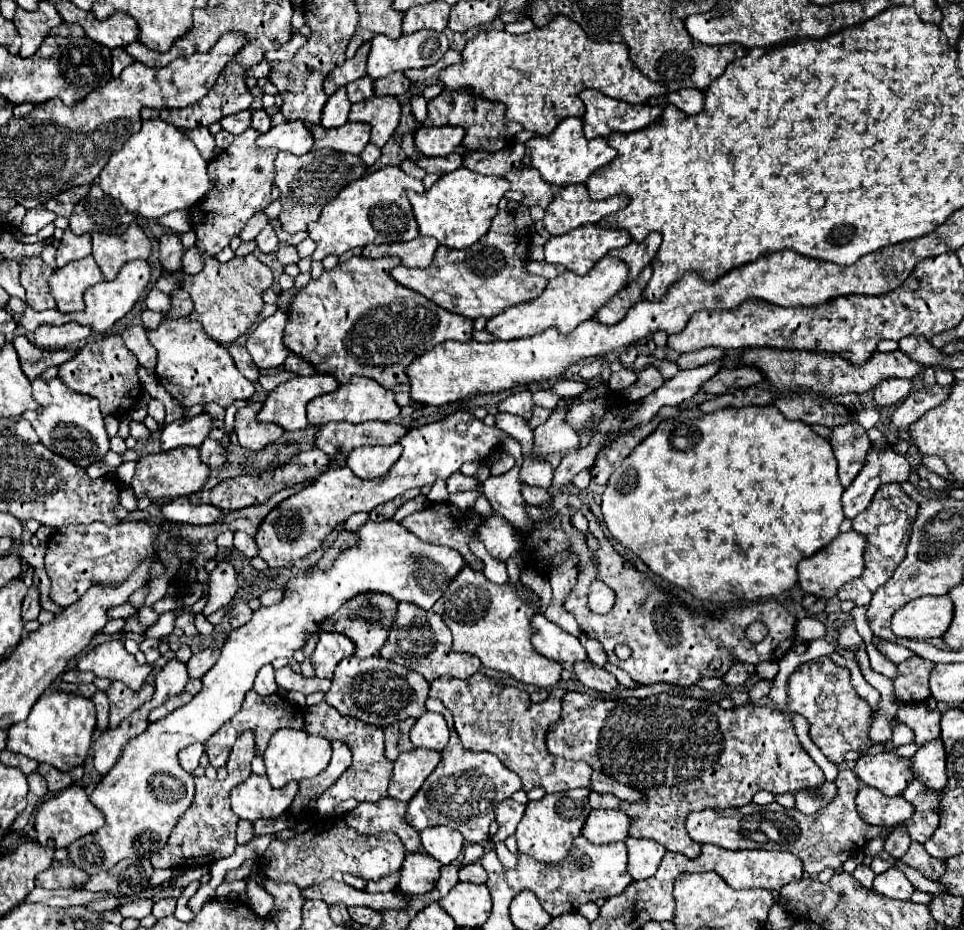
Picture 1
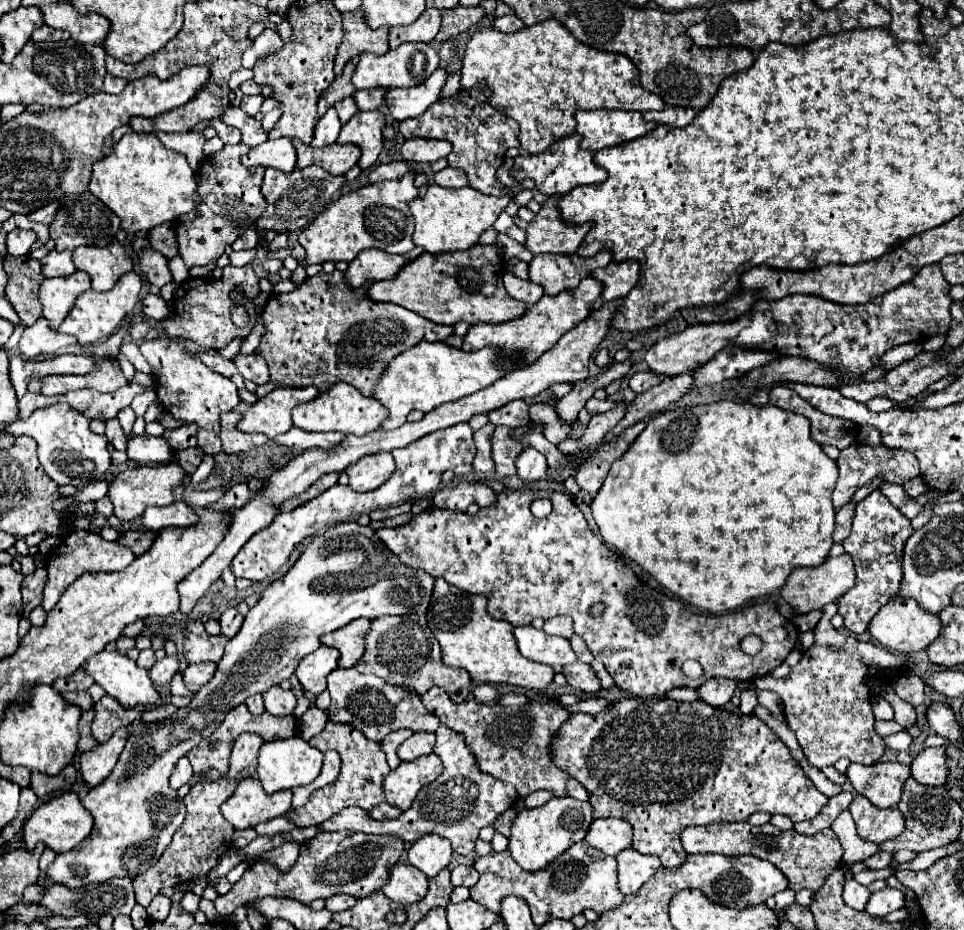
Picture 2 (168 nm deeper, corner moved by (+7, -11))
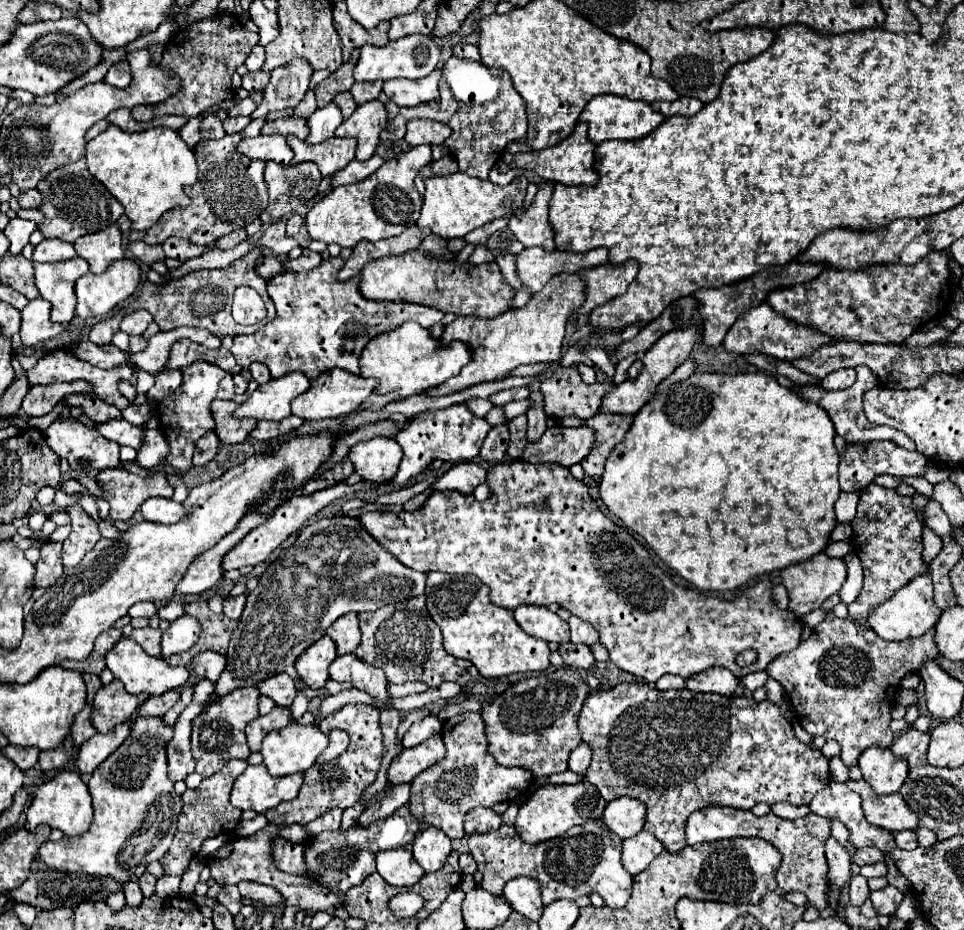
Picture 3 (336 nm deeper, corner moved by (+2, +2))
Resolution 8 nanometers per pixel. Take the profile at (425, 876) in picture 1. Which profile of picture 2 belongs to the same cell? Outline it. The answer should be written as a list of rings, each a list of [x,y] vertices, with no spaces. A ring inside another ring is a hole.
[[[398,863],[390,869],[390,877],[382,887],[384,895],[400,905],[420,901],[426,895],[426,889],[428,889],[426,875],[418,869],[412,869],[412,865],[404,863]]]

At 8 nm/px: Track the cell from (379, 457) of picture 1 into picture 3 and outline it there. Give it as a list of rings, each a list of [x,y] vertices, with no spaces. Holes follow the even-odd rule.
[[[371,438],[349,450],[355,472],[369,482],[391,480],[401,462],[401,446],[393,438]]]

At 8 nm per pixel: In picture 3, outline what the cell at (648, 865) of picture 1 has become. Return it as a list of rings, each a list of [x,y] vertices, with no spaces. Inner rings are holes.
[[[639,832],[637,836],[631,836],[627,840],[623,840],[623,868],[631,874],[637,876],[639,872],[643,872],[653,858],[657,858],[663,852],[663,844],[649,832]]]

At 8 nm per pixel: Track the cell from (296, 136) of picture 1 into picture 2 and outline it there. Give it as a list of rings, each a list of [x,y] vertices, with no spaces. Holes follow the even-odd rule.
[[[282,137],[252,147],[246,155],[240,157],[240,163],[246,167],[262,165],[262,167],[274,167],[284,173],[290,173],[296,167],[296,153],[292,141],[288,137]]]

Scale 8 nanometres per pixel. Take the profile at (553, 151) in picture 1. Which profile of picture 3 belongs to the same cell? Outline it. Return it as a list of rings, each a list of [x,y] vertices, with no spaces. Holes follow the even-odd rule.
[[[579,122],[577,128],[573,130],[573,134],[567,136],[557,146],[551,146],[551,148],[539,150],[539,152],[531,150],[531,152],[515,154],[513,162],[517,168],[533,170],[537,176],[541,176],[543,180],[549,180],[549,182],[561,182],[561,184],[569,184],[569,186],[595,184],[597,182],[597,168],[595,168],[593,150],[595,150],[595,144],[591,144],[591,140],[587,138],[587,124]]]

